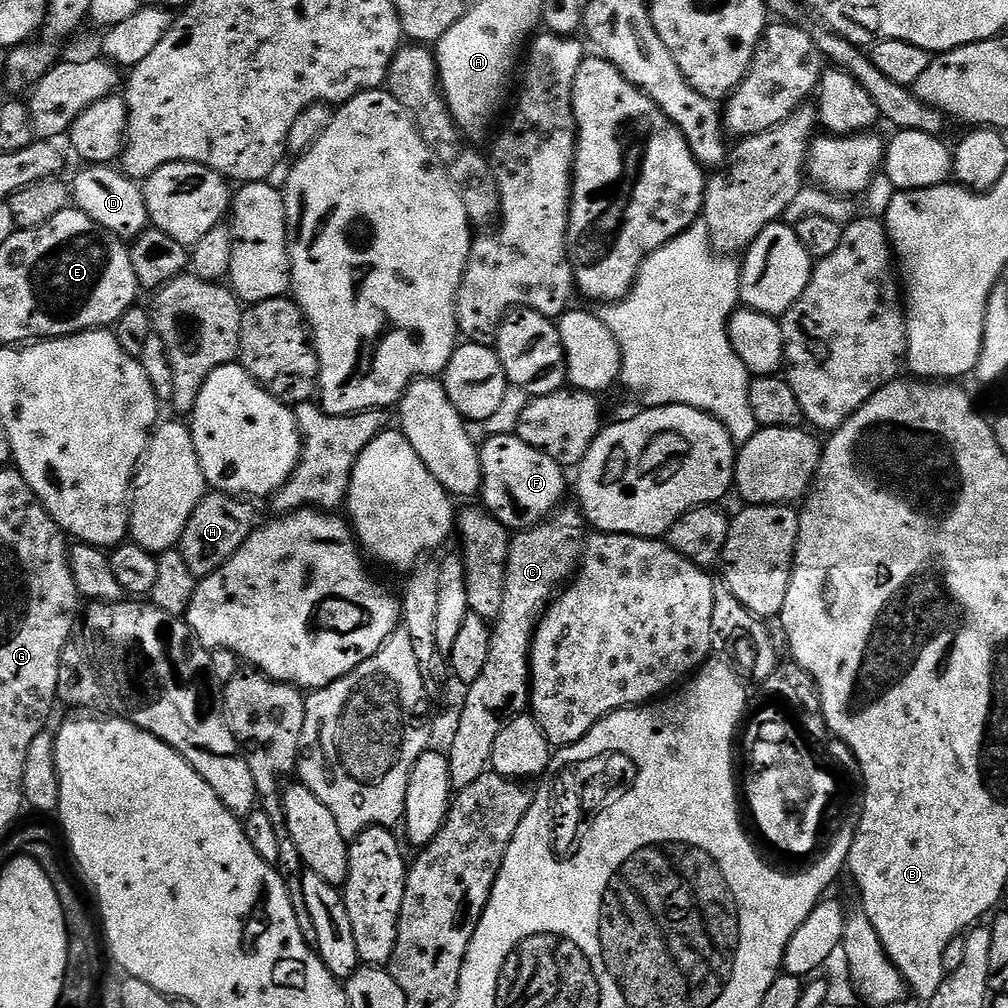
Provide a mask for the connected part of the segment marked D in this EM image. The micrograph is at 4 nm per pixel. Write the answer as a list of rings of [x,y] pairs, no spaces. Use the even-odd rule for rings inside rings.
[[[84,166],[70,187],[75,207],[85,212],[98,226],[113,232],[119,240],[131,242],[148,231],[150,221],[146,210],[144,189],[137,181],[112,166]],[[116,171],[116,172],[115,172]]]

